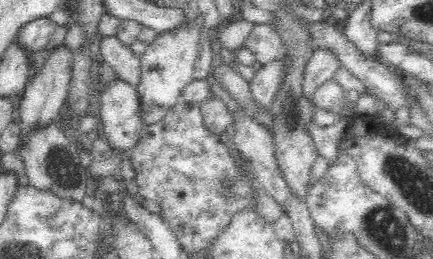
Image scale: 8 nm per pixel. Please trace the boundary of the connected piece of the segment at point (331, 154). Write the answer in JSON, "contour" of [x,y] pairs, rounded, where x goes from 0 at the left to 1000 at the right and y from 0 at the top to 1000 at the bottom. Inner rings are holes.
{"contour":[[[783,456],[767,486],[755,486],[748,502],[725,479],[716,490],[725,521],[725,552],[734,564],[734,598],[744,598],[758,629],[781,633],[790,571],[783,568],[783,541],[797,529],[804,459]]]}

